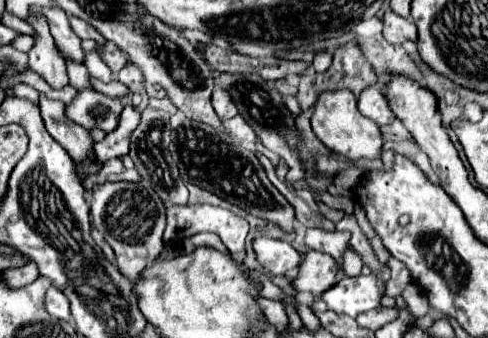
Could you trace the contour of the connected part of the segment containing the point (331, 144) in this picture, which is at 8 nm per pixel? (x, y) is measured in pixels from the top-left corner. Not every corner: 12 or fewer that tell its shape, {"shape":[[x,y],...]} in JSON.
{"shape":[[348,88],[318,94],[312,130],[350,160],[380,156],[380,128]]}

